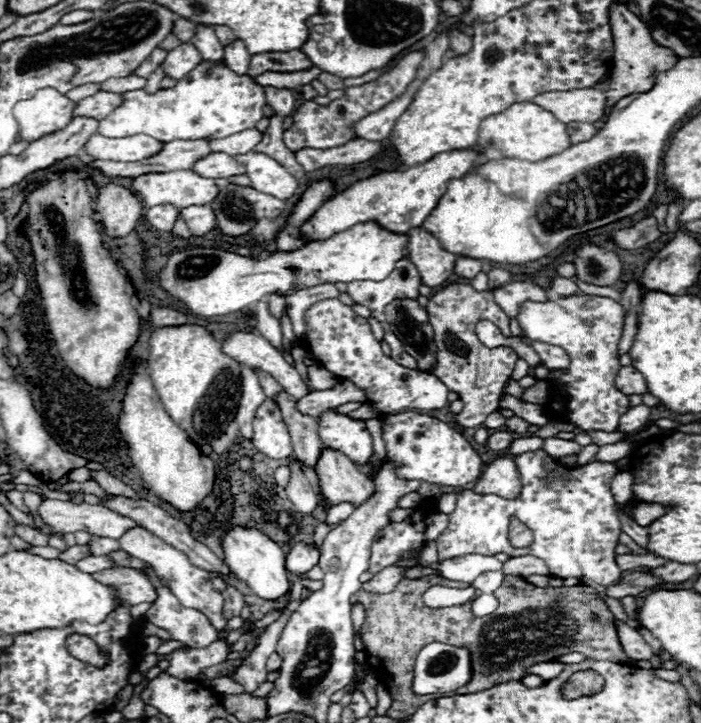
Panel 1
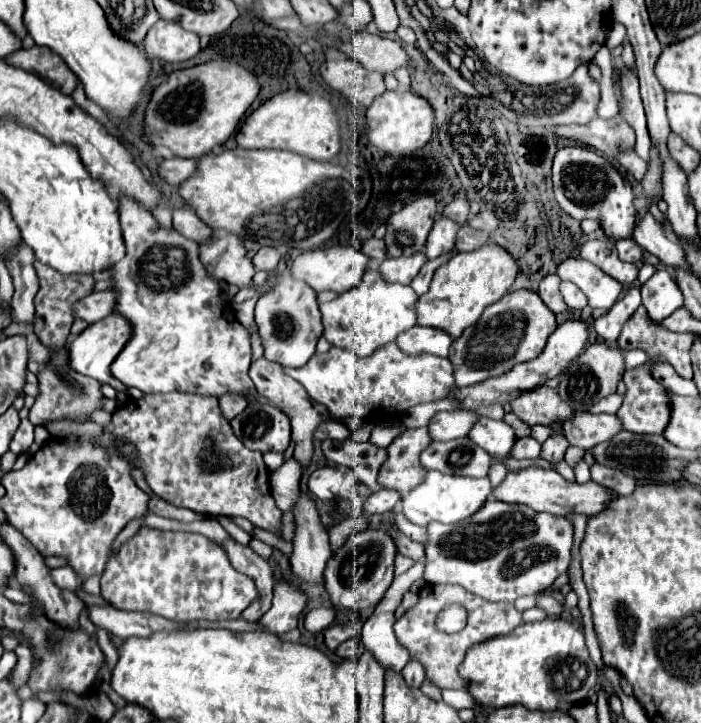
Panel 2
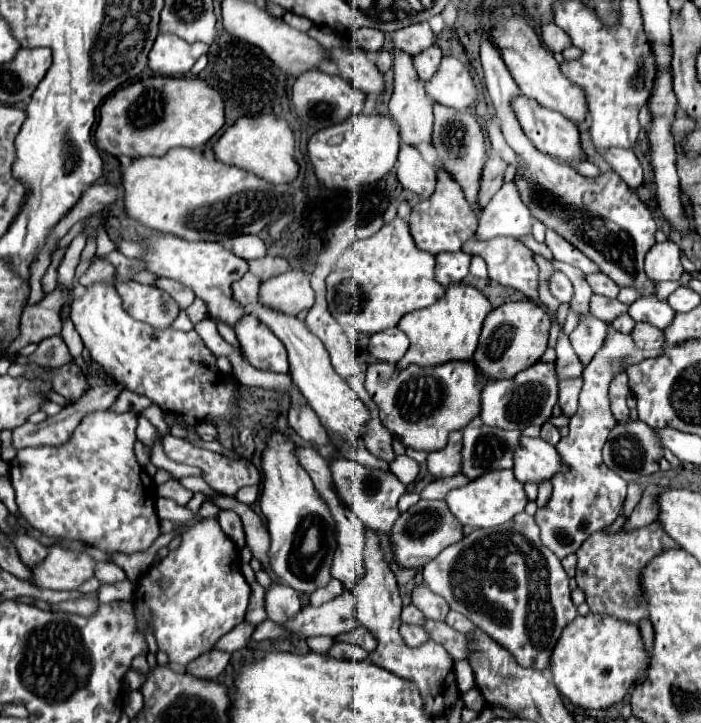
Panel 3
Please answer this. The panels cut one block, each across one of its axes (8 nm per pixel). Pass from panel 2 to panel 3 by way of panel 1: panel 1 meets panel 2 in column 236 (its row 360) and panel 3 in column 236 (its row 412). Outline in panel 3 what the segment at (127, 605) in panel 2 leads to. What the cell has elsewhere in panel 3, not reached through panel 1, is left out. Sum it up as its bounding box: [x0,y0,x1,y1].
[134,518,250,668]

